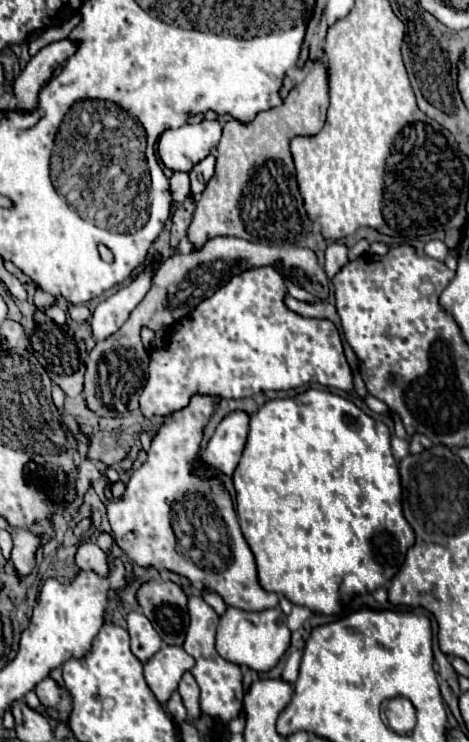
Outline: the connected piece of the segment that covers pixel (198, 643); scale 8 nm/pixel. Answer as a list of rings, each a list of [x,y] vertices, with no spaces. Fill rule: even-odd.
[[[191,596],[187,602],[189,608],[189,630],[187,630],[187,638],[185,638],[185,652],[191,654],[195,658],[195,666],[191,668],[191,674],[195,676],[199,688],[201,688],[201,710],[217,720],[229,722],[231,718],[235,718],[239,714],[239,710],[243,708],[243,686],[241,686],[241,670],[239,666],[223,660],[217,652],[215,652],[215,618],[219,618],[215,614],[215,610],[203,602],[203,598],[199,596]]]

